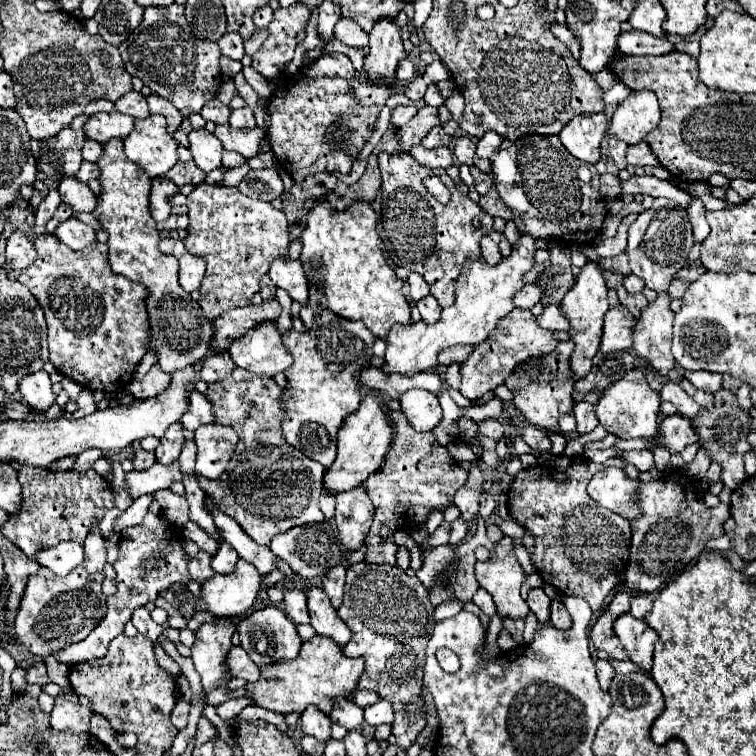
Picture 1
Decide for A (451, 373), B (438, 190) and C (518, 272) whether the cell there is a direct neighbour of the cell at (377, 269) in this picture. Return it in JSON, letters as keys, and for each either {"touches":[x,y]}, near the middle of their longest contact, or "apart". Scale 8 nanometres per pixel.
{"A":"apart","B":"apart","C":{"touches":[394,326]}}

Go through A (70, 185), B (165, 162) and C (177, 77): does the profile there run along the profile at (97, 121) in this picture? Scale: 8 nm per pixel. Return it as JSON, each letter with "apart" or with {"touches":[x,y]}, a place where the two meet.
{"A":"apart","B":{"touches":[131,130]},"C":"apart"}

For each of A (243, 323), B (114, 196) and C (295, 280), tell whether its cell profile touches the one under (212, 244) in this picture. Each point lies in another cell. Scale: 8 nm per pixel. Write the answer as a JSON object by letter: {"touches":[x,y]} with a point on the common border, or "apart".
{"A":{"touches":[231,308]},"B":{"touches":[203,312]},"C":{"touches":[273,261]}}

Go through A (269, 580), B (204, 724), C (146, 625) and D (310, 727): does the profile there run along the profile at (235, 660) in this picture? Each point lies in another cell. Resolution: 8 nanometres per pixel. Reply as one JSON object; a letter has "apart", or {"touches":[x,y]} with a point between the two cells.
{"A":"apart","B":"apart","C":"apart","D":"apart"}

